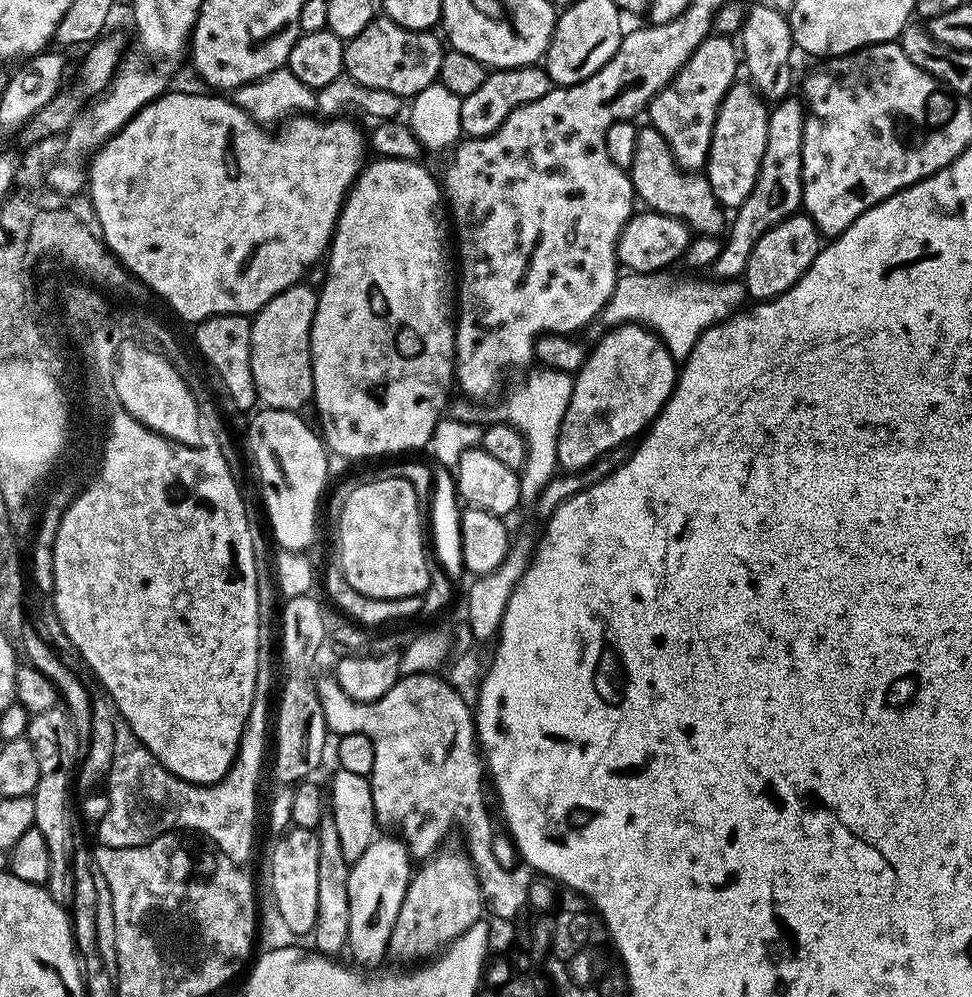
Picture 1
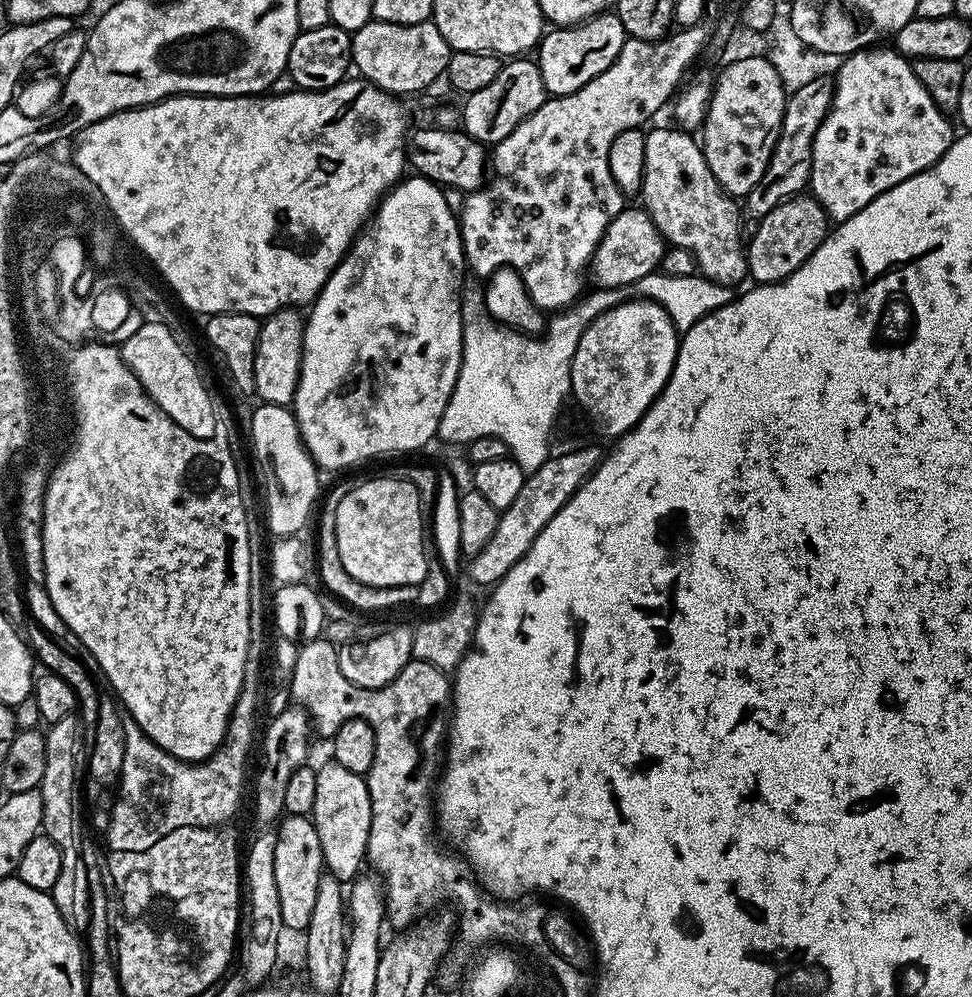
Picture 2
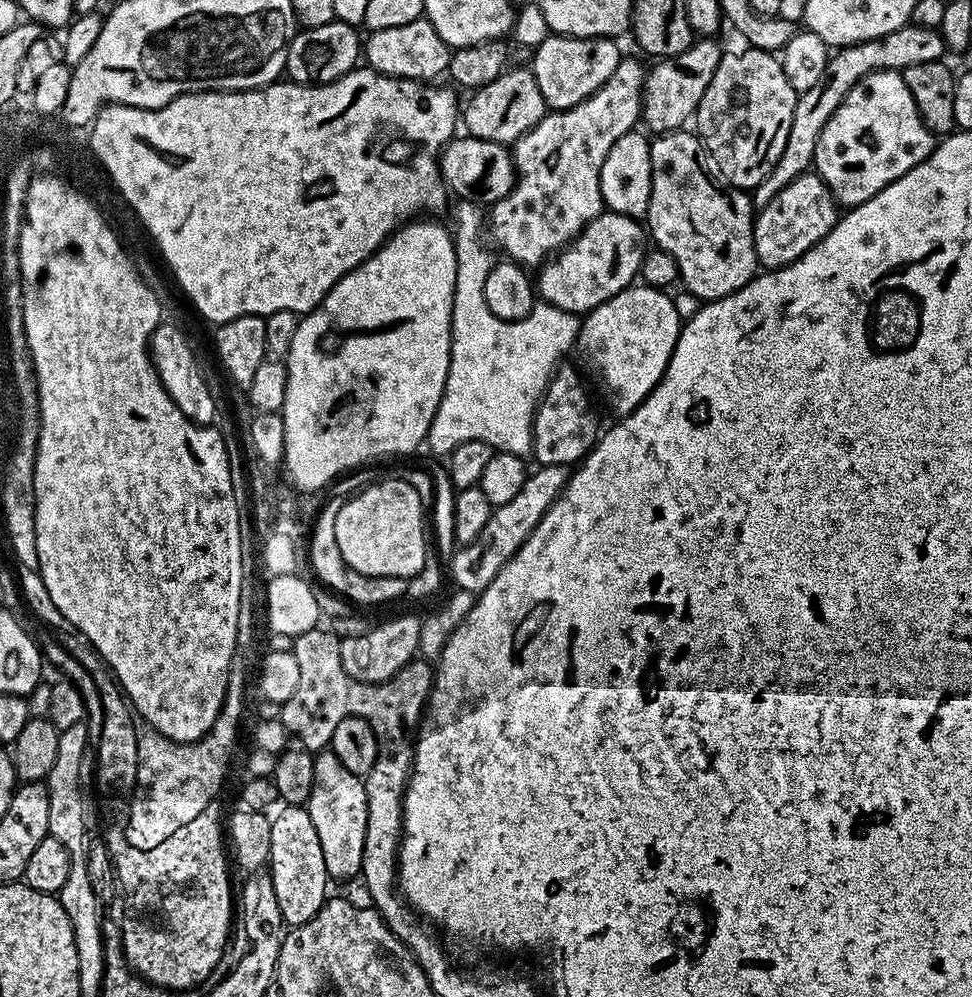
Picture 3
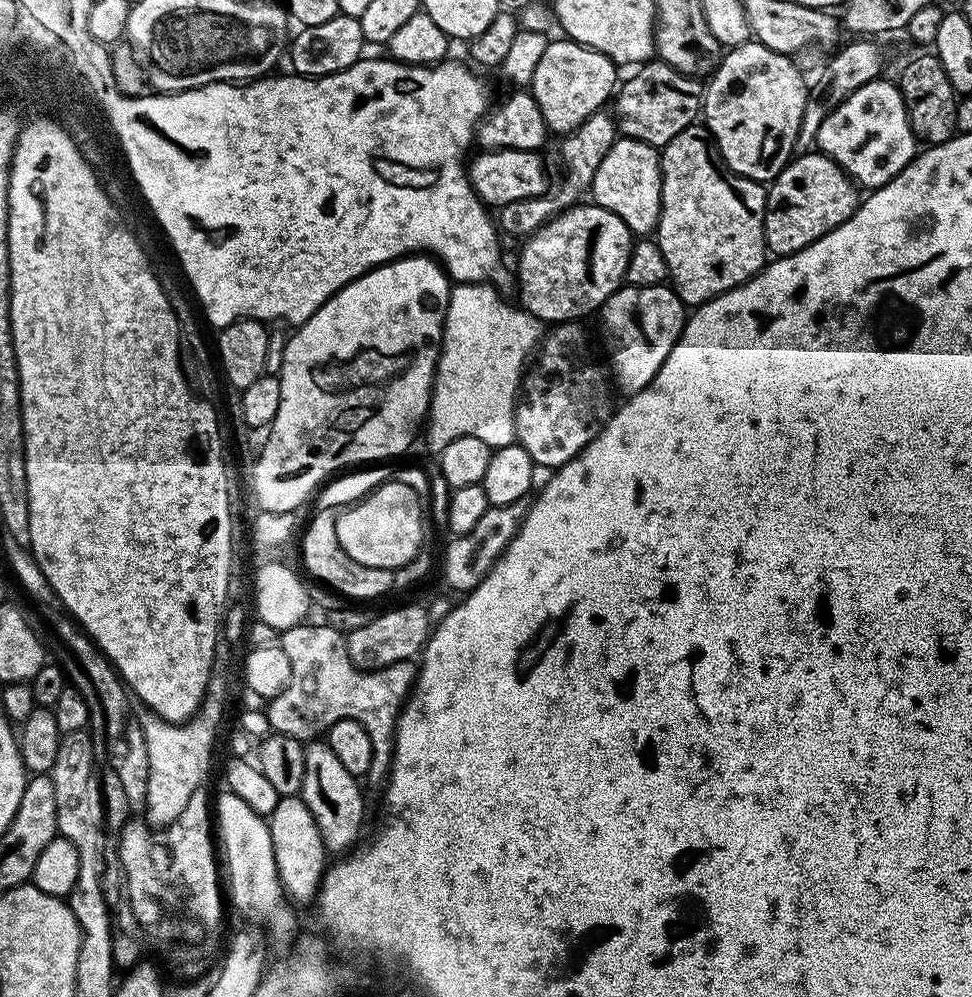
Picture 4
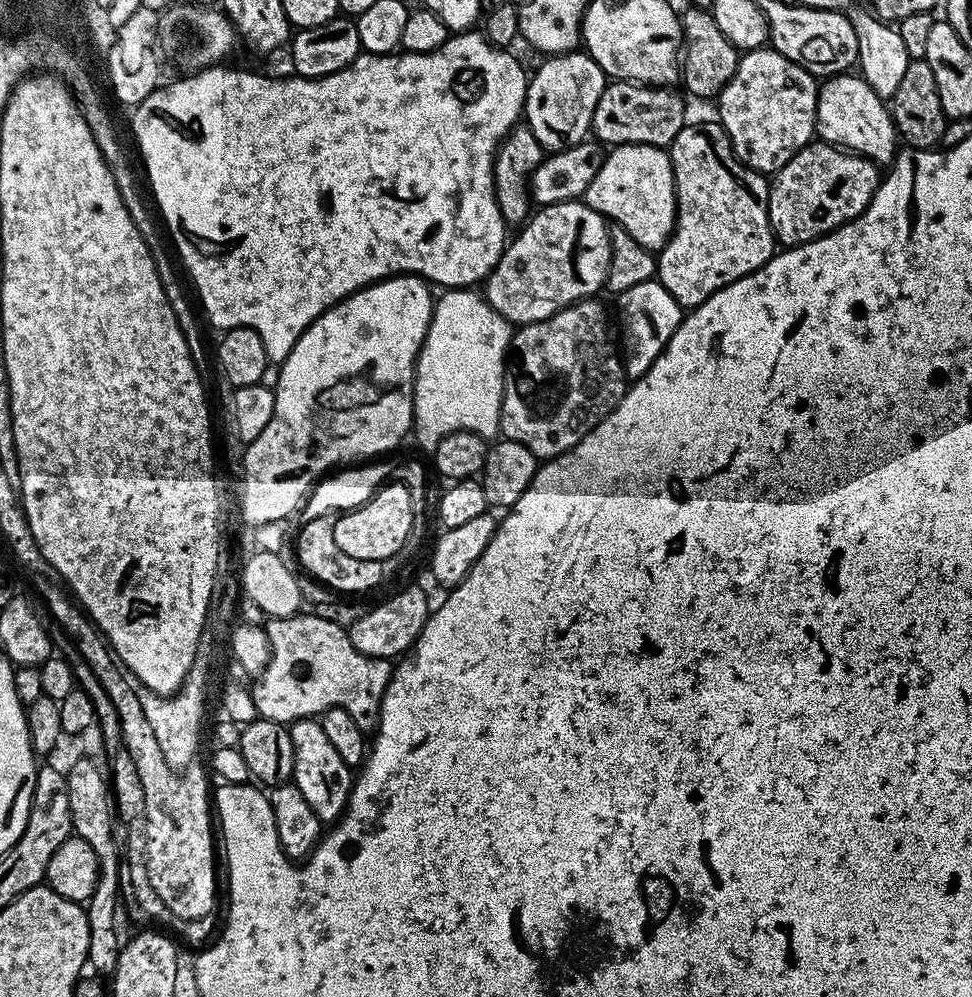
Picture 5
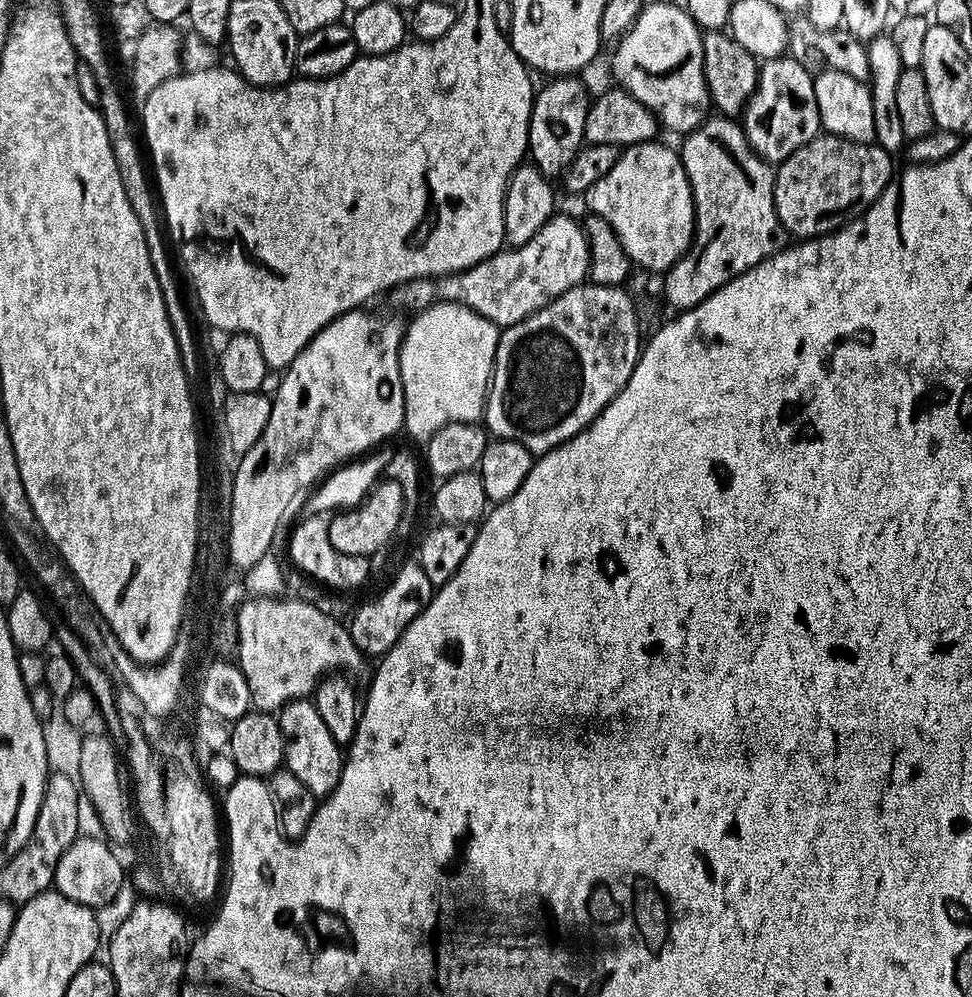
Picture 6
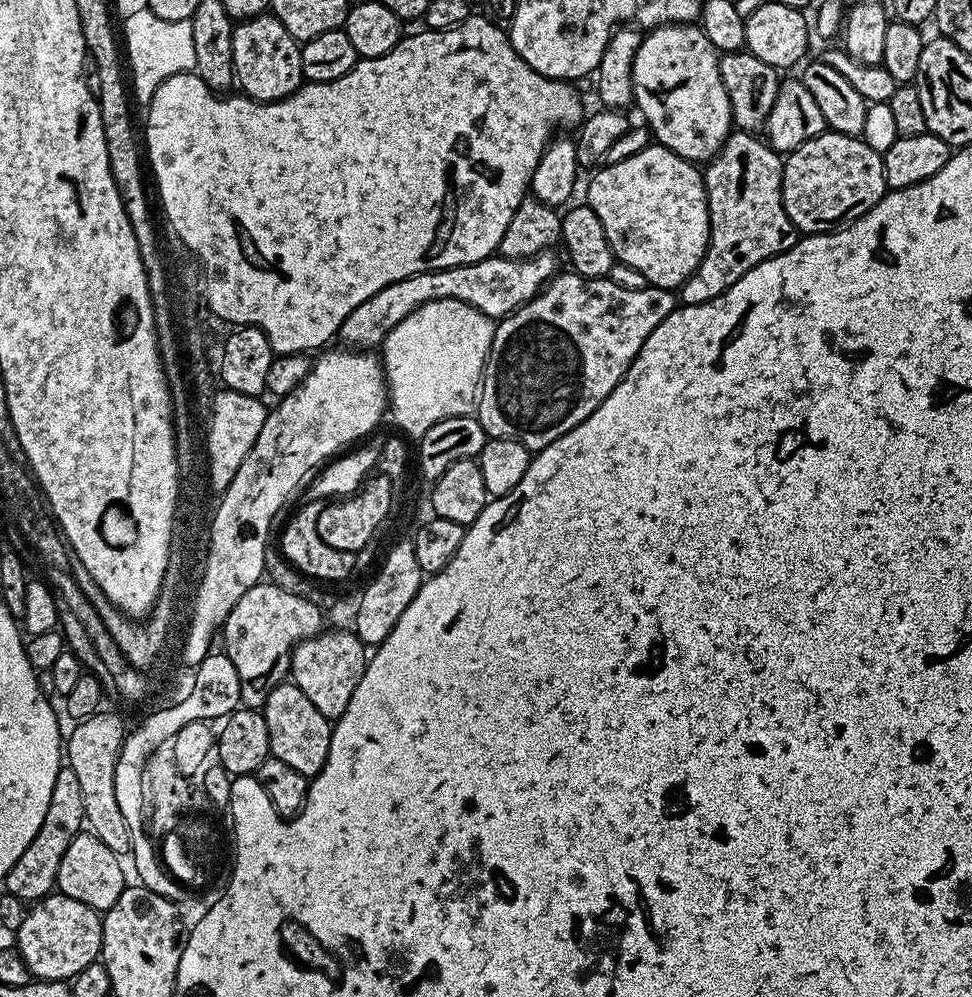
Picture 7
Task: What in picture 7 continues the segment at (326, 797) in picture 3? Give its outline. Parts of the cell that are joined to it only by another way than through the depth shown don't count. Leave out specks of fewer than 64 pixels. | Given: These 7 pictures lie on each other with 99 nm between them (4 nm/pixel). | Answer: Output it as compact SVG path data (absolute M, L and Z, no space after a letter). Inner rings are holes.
M285 682L270 690L262 709L266 718L266 730L270 730L270 750L272 755L282 758L282 762L287 762L289 766L294 766L298 774L315 778L326 766L326 754L330 754L330 738L332 737L332 724L322 714L318 714L318 706L298 690L298 686L291 682Z

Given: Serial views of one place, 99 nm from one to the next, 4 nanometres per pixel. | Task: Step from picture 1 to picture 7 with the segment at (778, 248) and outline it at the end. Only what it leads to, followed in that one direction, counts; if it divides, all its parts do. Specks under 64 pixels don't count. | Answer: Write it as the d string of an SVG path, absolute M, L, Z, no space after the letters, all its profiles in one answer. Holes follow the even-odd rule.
M826 130L784 159L783 206L794 227L805 235L835 231L864 216L888 191L884 158L861 138Z

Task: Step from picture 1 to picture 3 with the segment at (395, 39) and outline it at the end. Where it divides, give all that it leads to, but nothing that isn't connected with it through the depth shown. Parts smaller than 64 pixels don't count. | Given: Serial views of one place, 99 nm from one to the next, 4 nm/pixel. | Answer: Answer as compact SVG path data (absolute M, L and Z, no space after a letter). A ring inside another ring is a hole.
M421 18L406 22L406 26L393 26L391 30L368 32L362 44L362 56L367 67L376 72L407 80L432 82L435 76L443 77L447 73L452 52L432 23L427 18Z

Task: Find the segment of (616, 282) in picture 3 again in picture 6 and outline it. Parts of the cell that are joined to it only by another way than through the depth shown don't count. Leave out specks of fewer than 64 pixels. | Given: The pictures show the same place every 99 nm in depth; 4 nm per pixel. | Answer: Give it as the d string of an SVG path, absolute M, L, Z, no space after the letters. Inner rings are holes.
M553 215L546 226L542 226L542 230L538 230L538 234L522 247L505 247L465 272L451 272L435 279L423 276L398 285L390 292L393 306L415 314L439 301L441 304L466 306L501 330L522 322L566 290L588 280L590 254L581 221L560 215Z

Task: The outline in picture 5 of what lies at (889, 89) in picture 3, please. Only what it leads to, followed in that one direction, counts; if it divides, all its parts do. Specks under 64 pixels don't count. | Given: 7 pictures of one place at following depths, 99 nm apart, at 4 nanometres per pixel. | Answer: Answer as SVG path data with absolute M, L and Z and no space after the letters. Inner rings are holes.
M841 74L825 79L819 85L816 136L827 144L864 156L879 166L891 165L898 149L896 126L892 123L889 105L880 99L860 74Z

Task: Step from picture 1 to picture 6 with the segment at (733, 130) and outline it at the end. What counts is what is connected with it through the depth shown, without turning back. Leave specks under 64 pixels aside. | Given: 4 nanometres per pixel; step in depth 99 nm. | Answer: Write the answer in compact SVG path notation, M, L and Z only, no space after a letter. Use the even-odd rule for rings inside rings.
M791 58L763 61L754 94L742 113L742 127L752 149L773 166L790 158L800 147L821 135L813 73Z

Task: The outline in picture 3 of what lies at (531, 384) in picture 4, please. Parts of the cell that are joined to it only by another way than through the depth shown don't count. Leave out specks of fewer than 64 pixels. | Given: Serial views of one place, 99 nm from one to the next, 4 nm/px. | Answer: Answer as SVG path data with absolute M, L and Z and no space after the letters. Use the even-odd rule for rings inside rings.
M557 367L552 374L548 389L540 397L536 408L536 417L532 420L532 451L536 456L536 464L575 465L592 451L593 444L598 439L596 432L596 412L592 409L592 400L580 381L581 373L575 367Z

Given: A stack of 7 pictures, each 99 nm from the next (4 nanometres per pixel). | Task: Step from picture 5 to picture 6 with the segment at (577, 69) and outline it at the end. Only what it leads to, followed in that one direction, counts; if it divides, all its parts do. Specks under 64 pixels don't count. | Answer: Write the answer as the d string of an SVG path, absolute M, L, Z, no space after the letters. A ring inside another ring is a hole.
M564 74L549 80L552 81L541 92L539 89L532 101L528 127L528 152L531 163L536 164L544 176L560 178L585 143L584 127L590 95L588 96L583 82L575 75Z

